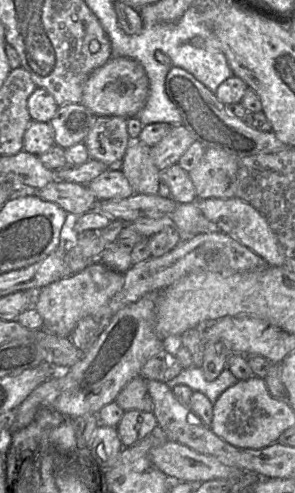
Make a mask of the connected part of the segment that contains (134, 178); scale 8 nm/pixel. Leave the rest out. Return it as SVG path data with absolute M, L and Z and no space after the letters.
M133 140L117 165L137 194L155 195L158 193L160 170L154 164L150 147Z

